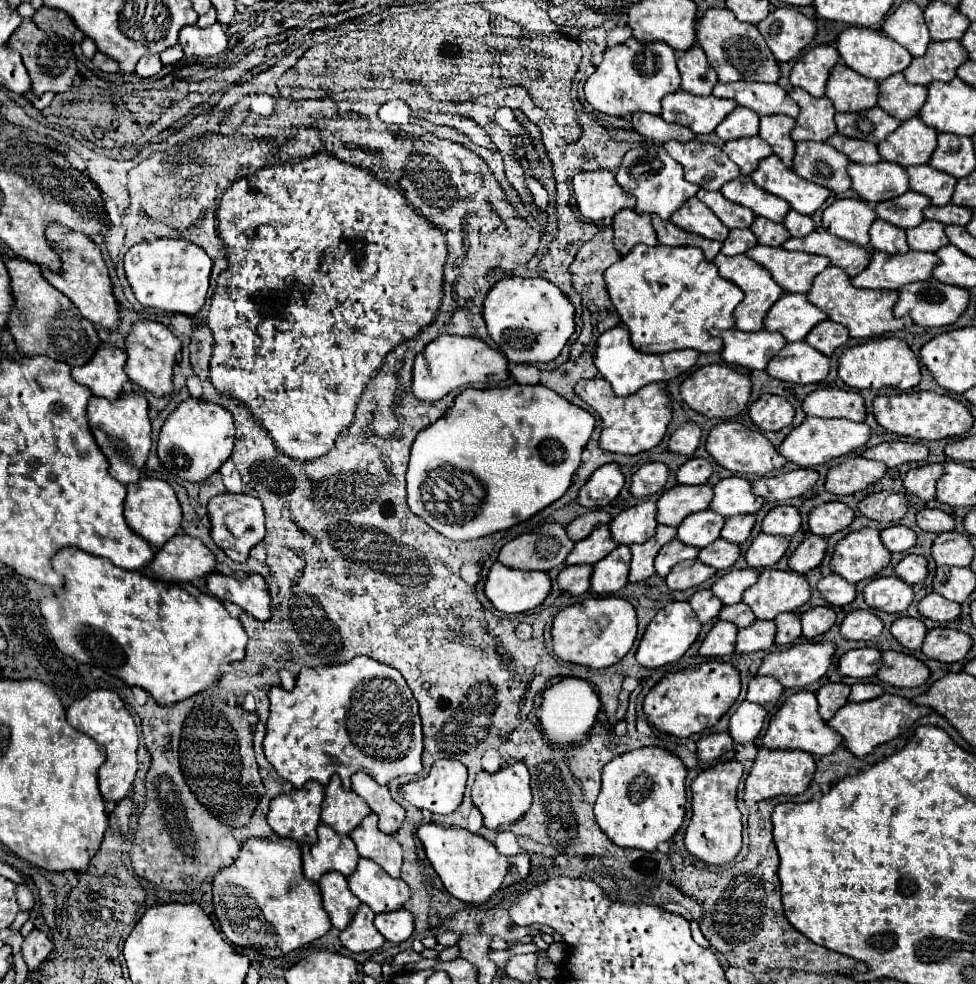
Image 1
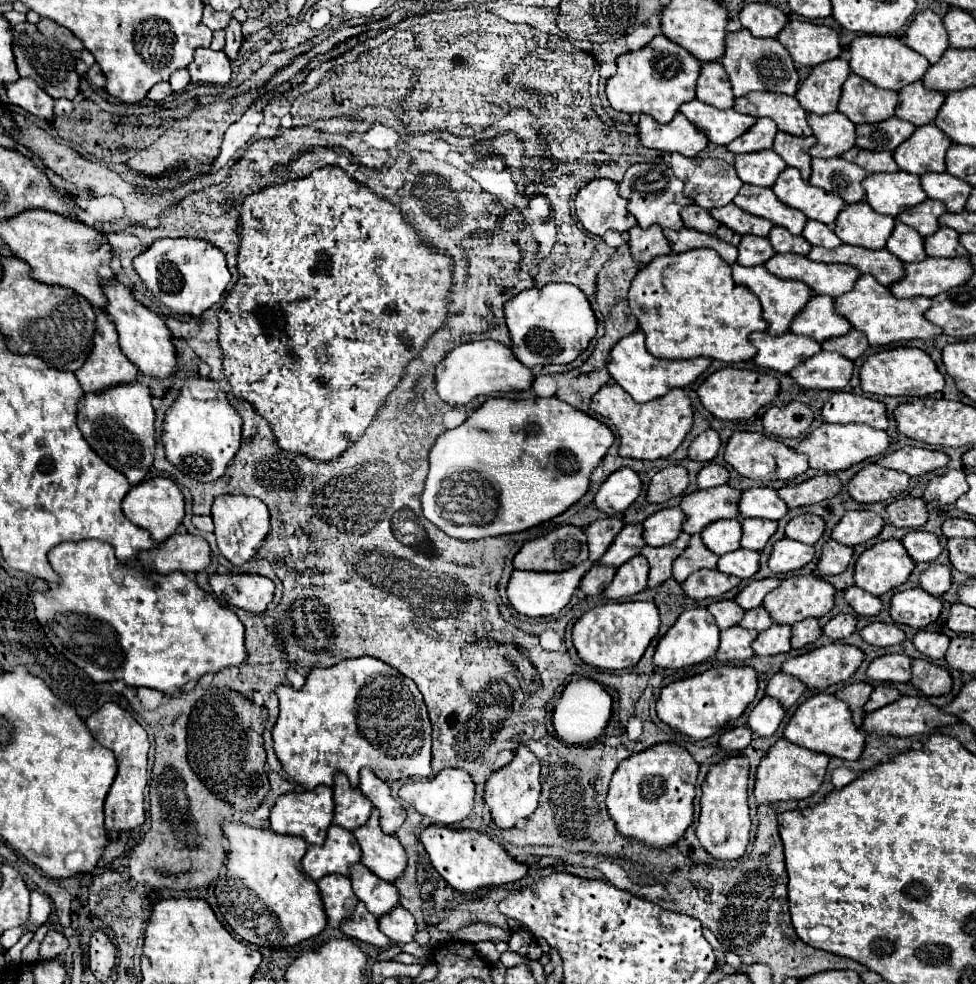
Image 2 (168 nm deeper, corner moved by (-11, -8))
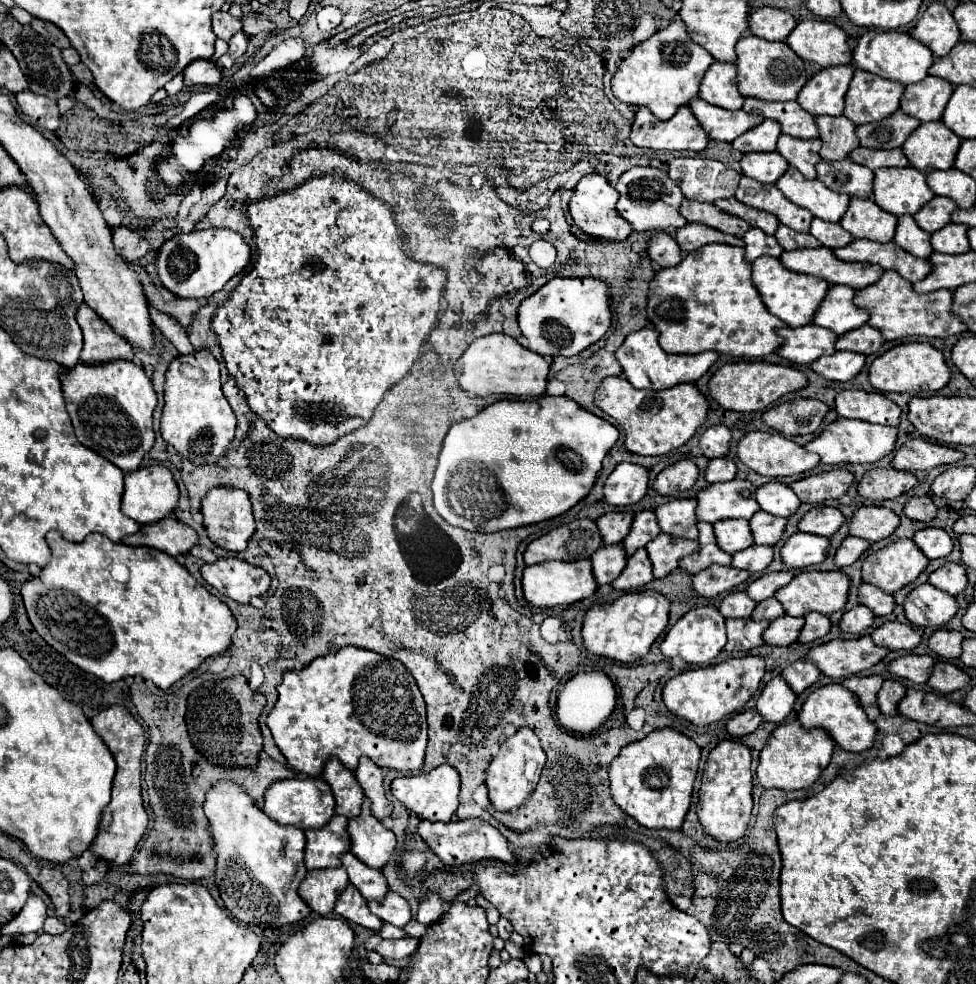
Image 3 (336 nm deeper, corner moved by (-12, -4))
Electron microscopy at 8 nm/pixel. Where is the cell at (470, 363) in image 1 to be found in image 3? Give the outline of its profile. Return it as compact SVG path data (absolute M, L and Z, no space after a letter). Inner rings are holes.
M487 334L469 344L463 356L455 362L455 378L459 388L471 396L511 394L519 398L537 398L545 394L549 364L543 356L523 348L507 334Z

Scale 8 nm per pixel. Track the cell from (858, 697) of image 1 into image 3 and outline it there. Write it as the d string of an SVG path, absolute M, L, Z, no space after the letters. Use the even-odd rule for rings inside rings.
M885 680L879 694L877 694L877 706L881 714L895 716L897 714L897 702L905 696L905 686L897 680Z

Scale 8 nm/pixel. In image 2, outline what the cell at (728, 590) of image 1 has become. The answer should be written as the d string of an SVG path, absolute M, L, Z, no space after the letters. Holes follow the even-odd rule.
M764 578L764 580L754 580L750 582L746 588L740 590L740 594L736 596L736 602L744 608L744 610L750 610L750 608L758 608L762 606L762 600L764 596L778 588L780 586L780 580L778 578Z

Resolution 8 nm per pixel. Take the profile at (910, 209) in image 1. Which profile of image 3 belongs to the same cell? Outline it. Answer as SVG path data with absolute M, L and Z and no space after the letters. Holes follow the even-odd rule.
M935 196L931 202L927 202L927 206L923 206L917 214L915 214L915 222L929 234L937 232L939 228L947 226L951 220L951 212L955 210L955 202L943 196Z

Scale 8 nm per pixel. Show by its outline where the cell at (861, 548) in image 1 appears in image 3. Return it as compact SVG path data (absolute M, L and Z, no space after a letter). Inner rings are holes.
M899 538L885 548L869 554L863 560L863 582L881 588L883 592L893 594L895 590L913 582L929 564L909 538Z

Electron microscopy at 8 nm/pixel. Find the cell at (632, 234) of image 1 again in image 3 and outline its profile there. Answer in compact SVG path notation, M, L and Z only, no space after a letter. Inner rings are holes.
M655 232L651 236L649 246L647 246L647 254L653 262L657 262L663 268L679 264L681 256L683 256L679 244L667 232Z

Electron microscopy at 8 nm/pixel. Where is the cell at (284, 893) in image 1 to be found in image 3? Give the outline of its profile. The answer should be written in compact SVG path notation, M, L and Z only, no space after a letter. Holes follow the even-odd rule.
M233 782L215 784L207 792L203 808L215 840L215 884L225 908L239 922L253 926L283 928L305 920L311 914L309 904L299 896L299 884L307 874L303 862L305 832L271 822Z

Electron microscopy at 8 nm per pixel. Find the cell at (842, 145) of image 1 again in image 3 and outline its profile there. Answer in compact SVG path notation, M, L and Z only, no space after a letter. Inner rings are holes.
M855 148L849 158L857 164L863 164L871 170L877 170L877 168L883 168L883 166L909 166L907 158L903 156L903 150L901 148L893 148L893 150L871 150L871 148Z

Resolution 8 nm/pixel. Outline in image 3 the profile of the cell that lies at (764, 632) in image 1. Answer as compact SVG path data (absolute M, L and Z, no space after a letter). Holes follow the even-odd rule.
M785 614L769 624L769 628L763 632L763 642L771 646L789 646L797 642L801 628L803 628L803 618L793 618Z

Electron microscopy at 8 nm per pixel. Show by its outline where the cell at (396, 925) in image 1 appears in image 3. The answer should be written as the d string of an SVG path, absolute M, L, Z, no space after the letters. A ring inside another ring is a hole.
M391 890L387 892L387 898L383 902L369 902L369 910L383 922L389 922L399 928L407 926L407 922L411 920L409 904L403 898L399 898L399 894L395 894Z

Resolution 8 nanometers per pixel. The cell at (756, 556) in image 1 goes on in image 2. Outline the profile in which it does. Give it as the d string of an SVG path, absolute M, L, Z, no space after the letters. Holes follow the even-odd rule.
M782 538L774 544L772 556L770 556L770 570L776 574L792 572L804 568L814 558L814 546L808 546L798 540Z

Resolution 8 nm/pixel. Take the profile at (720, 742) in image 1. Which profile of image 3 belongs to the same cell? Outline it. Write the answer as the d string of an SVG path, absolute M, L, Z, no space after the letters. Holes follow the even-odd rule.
M747 710L747 712L735 714L735 716L727 722L727 732L729 732L733 738L743 738L743 736L755 732L759 724L761 724L759 714Z

